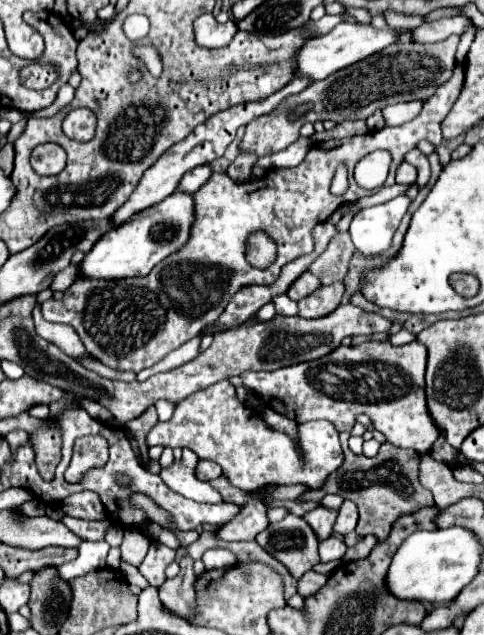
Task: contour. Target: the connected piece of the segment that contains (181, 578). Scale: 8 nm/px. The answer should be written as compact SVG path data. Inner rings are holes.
M182 557L180 561L180 575L174 579L168 579L160 587L160 601L164 607L170 611L176 611L184 619L192 619L196 615L196 599L194 599L194 589L192 583L196 581L196 575L192 571L192 559Z

